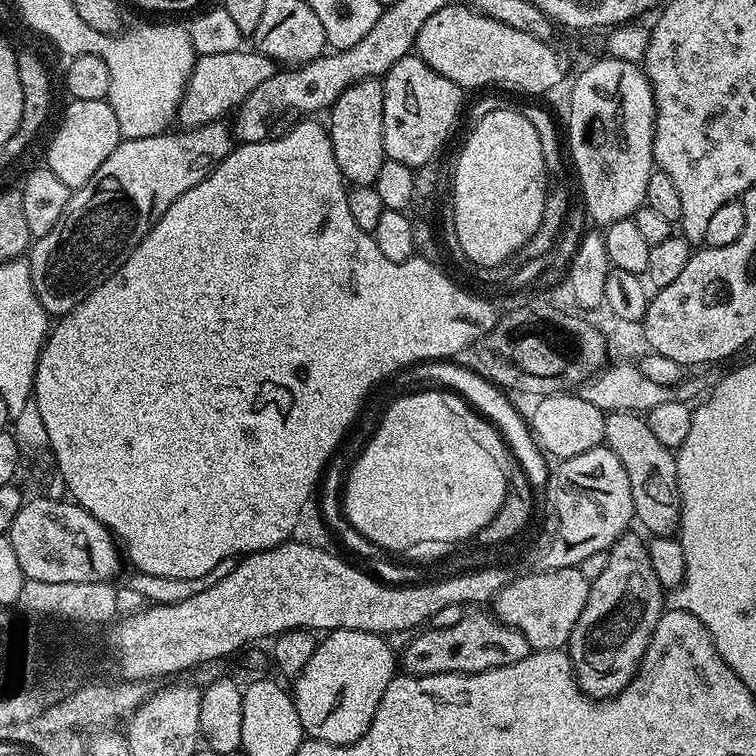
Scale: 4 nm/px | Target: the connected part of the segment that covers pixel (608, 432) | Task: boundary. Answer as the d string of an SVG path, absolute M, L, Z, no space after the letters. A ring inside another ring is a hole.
M610 412L604 417L603 443L626 466L626 478L630 478L630 488L634 494L635 519L640 520L649 537L676 536L680 530L680 491L678 490L678 470L673 449L662 446L654 430L650 430L647 419L634 412Z

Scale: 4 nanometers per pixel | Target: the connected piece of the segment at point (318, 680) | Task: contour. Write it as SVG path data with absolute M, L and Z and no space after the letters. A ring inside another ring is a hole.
M337 628L325 636L328 637L317 643L313 656L295 677L296 685L291 685L290 695L296 703L305 737L331 744L352 744L358 738L362 738L362 734L366 734L378 710L378 702L382 702L382 694L386 694L386 686L390 686L393 676L397 675L398 656L397 653L396 656L392 653L391 646L384 641L387 639L379 632Z

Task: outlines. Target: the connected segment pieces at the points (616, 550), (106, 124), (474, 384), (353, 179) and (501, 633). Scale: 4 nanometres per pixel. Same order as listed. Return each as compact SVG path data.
M627 532L619 536L616 543L608 549L608 556L606 570L597 580L591 581L586 606L566 645L568 657L572 660L572 671L576 674L576 682L593 700L608 700L611 696L618 695L636 676L642 658L650 646L650 638L660 621L660 613L666 608L665 589L660 587L658 574L654 574L648 545L643 539L640 541L634 532Z
M107 99L72 100L65 110L52 141L48 144L48 160L46 166L66 186L73 190L86 186L94 174L98 174L98 166L114 154L122 139L118 118L114 118L114 110L108 105Z
M421 362L415 365L414 372L420 380L433 380L433 385L443 386L453 393L459 394L475 411L487 418L498 429L501 437L506 441L511 455L514 457L518 468L524 472L532 484L533 494L536 498L547 497L550 492L550 464L546 459L531 427L516 413L516 408L507 400L505 393L493 381L471 372L468 368L459 368L456 362Z
M379 79L359 80L352 84L332 103L330 115L326 120L328 137L334 146L334 158L338 162L338 170L349 185L375 185L378 170L382 170L384 155L384 131L382 130L382 110L384 109L384 86Z
M484 610L469 611L462 618L462 622L458 622L458 626L429 627L424 631L416 634L421 636L413 635L411 637L413 640L404 648L404 656L402 652L402 668L409 676L433 676L447 672L458 674L485 672L498 666L522 662L522 658L526 658L534 650L530 642L526 642L526 634L511 628L508 624L503 624L495 615L488 613L487 616Z

